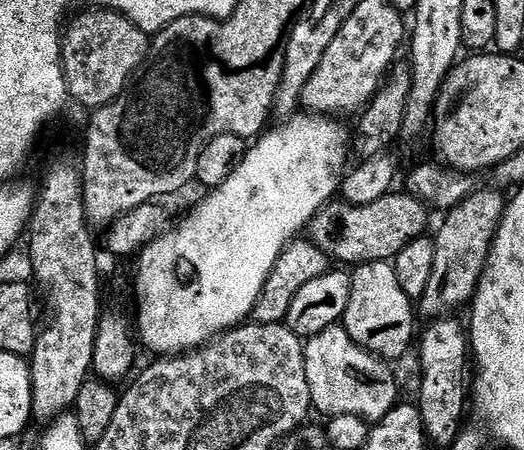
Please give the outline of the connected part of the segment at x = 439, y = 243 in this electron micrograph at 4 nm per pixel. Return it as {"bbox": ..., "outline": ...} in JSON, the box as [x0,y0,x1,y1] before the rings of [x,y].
{"bbox":[417,189,508,319],"outline":[[[483,189],[472,192],[446,214],[439,234],[434,234],[435,254],[433,269],[423,296],[418,298],[417,309],[428,319],[446,318],[468,304],[479,288],[479,280],[487,272],[487,260],[491,254],[491,244],[495,241],[495,232],[503,222],[508,202],[495,189]]]}

